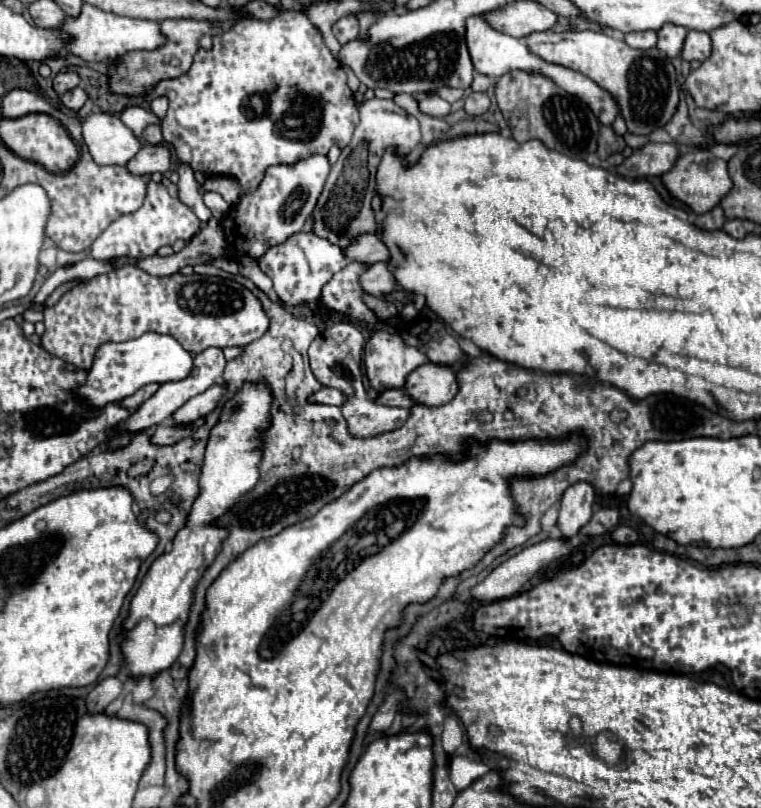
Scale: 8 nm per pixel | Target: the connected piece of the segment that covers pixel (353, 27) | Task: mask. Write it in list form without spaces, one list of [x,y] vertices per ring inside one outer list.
[[[354,15],[342,17],[340,21],[334,23],[334,35],[340,37],[340,41],[350,41],[358,37],[358,21]]]

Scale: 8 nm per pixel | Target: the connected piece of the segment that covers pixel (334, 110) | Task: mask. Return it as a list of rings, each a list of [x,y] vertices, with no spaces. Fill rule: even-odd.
[[[282,11],[280,15],[276,15],[270,21],[260,21],[260,19],[240,21],[240,25],[234,25],[228,33],[222,33],[220,37],[214,37],[214,47],[210,51],[198,49],[192,67],[184,75],[180,75],[176,79],[160,81],[158,85],[154,85],[150,91],[144,93],[144,99],[152,101],[152,99],[156,99],[156,95],[166,95],[168,101],[170,101],[168,113],[162,119],[162,135],[164,135],[164,141],[168,145],[172,145],[176,157],[182,163],[190,165],[194,171],[200,171],[206,177],[228,175],[228,177],[238,179],[246,193],[252,193],[260,185],[260,181],[264,179],[266,169],[272,167],[272,165],[292,165],[292,163],[302,161],[304,157],[310,157],[310,155],[326,155],[332,145],[338,145],[338,147],[344,149],[348,145],[348,141],[352,139],[352,133],[358,125],[358,105],[354,101],[352,91],[346,85],[346,73],[344,73],[340,61],[324,45],[322,33],[316,31],[314,25],[310,23],[310,19],[304,13],[298,13],[298,11]]]

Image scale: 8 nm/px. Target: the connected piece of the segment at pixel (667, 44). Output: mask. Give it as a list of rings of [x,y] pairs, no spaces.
[[[664,25],[658,31],[658,49],[664,51],[670,59],[678,57],[684,47],[684,39],[688,35],[688,29],[678,27],[678,25]]]

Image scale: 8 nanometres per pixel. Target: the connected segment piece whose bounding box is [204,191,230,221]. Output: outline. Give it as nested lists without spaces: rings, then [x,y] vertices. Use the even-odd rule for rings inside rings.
[[[208,191],[206,195],[204,195],[204,203],[210,207],[210,211],[212,211],[212,215],[220,221],[226,213],[228,213],[228,209],[230,209],[230,205],[218,195],[218,193],[212,193],[212,191]]]

